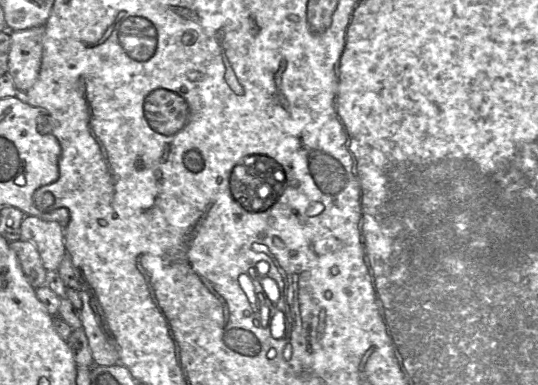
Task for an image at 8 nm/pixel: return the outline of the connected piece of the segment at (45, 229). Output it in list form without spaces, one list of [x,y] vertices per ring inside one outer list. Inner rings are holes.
[[[25,215],[20,225],[20,240],[36,247],[47,272],[58,270],[66,254],[64,227],[61,224]]]

